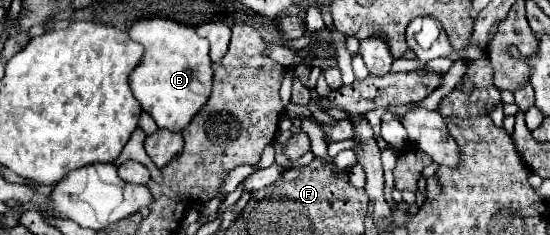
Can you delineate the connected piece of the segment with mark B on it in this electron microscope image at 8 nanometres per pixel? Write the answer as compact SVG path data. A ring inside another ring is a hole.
M170 19L138 21L130 27L130 37L144 45L144 57L130 75L134 97L160 129L182 131L210 99L212 61L208 57L208 41L198 37L192 27Z

